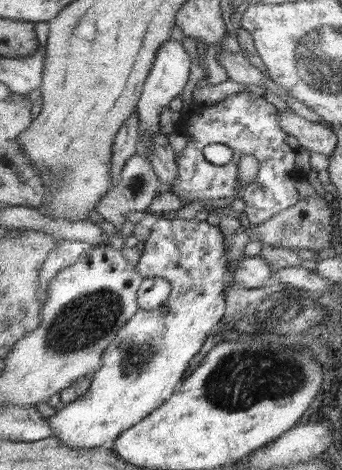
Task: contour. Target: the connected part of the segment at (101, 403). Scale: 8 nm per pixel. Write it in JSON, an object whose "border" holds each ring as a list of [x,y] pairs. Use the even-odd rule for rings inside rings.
{"border":[[[145,211],[145,213],[153,215],[155,218],[155,224],[148,239],[144,242],[145,246],[143,247],[139,261],[135,266],[137,268],[137,272],[143,276],[143,279],[149,277],[163,277],[163,279],[167,279],[171,285],[169,298],[167,299],[167,302],[165,302],[161,308],[157,308],[157,310],[139,310],[135,313],[135,315],[127,321],[127,324],[125,324],[121,329],[119,329],[118,333],[115,334],[115,339],[109,343],[109,347],[106,347],[105,353],[103,353],[102,364],[100,365],[100,368],[92,374],[92,382],[87,388],[87,391],[80,398],[76,398],[75,401],[64,405],[63,409],[57,409],[55,415],[48,419],[49,426],[51,426],[51,430],[53,430],[52,435],[58,437],[60,445],[63,447],[68,447],[69,449],[93,449],[102,447],[102,445],[112,447],[111,443],[116,439],[116,437],[119,437],[120,433],[123,433],[132,426],[139,424],[139,421],[143,421],[145,417],[149,416],[150,413],[153,413],[153,411],[155,411],[160,405],[163,405],[173,395],[175,388],[179,387],[179,383],[182,381],[183,375],[185,375],[185,370],[189,367],[189,361],[199,353],[207,339],[207,336],[217,331],[217,327],[225,314],[225,291],[233,285],[233,272],[231,272],[230,268],[232,255],[224,248],[223,240],[225,240],[225,238],[223,234],[221,234],[219,226],[215,227],[214,225],[209,225],[206,220],[199,221],[195,218],[183,221],[183,219],[179,218],[165,219],[159,213],[153,213],[152,211]]]}

